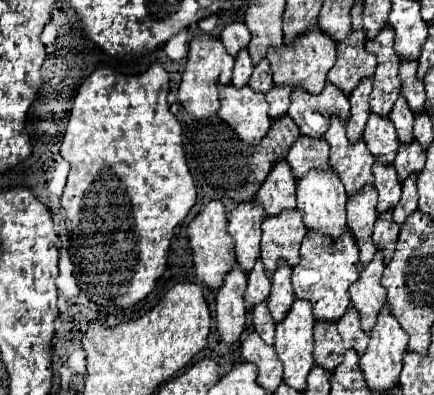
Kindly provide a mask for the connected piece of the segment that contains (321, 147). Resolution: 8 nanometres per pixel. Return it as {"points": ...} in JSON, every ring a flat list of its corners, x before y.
{"points":[[300,135,298,141,290,147,288,163,296,179,300,179,310,169,328,169,328,143,322,137,306,137]]}

